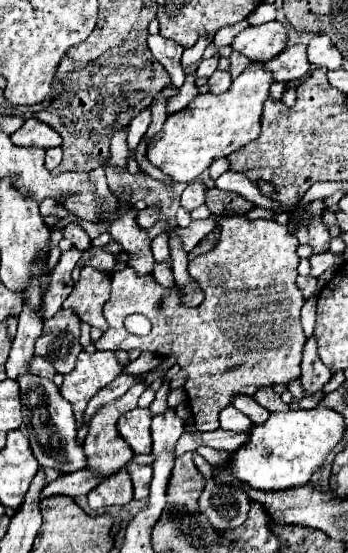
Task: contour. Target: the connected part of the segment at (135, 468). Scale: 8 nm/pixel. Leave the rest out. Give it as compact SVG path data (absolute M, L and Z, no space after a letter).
M134 459L126 465L126 471L132 477L134 483L134 497L136 499L146 499L148 497L148 485L152 479L152 467L150 465L138 465Z

